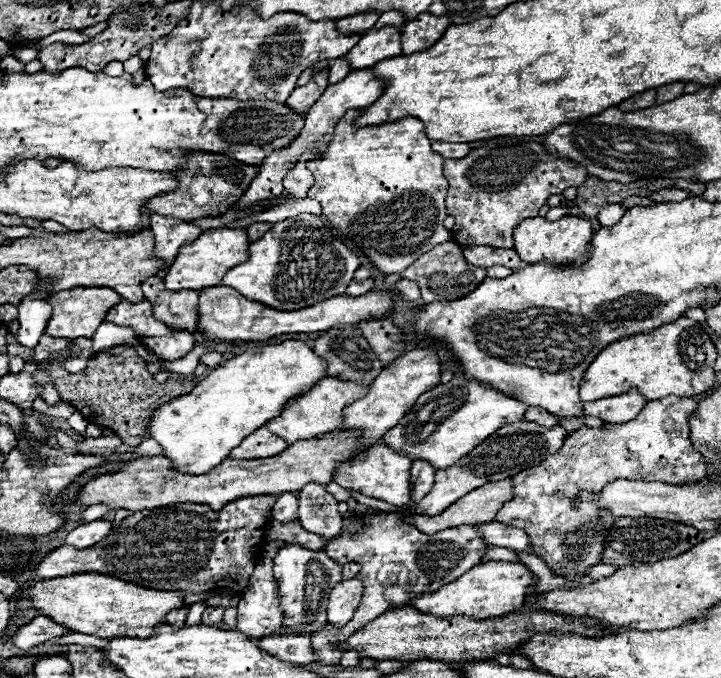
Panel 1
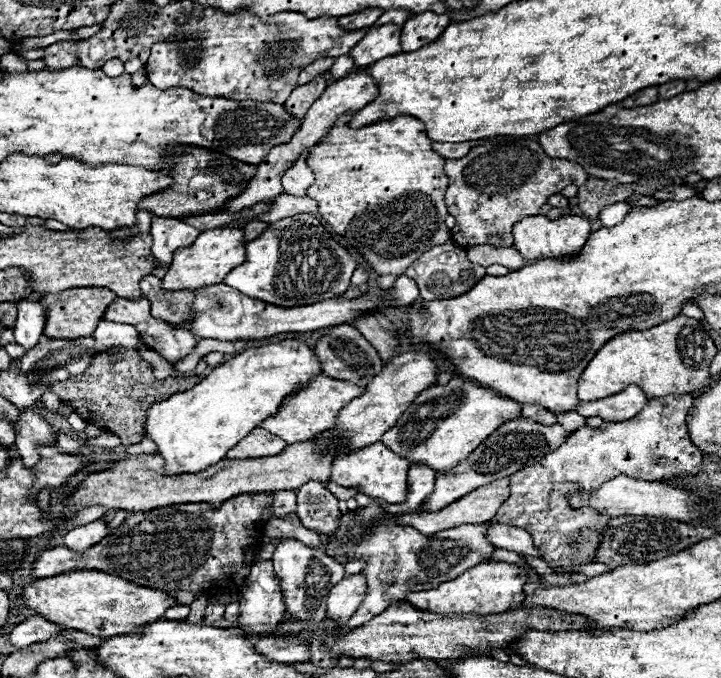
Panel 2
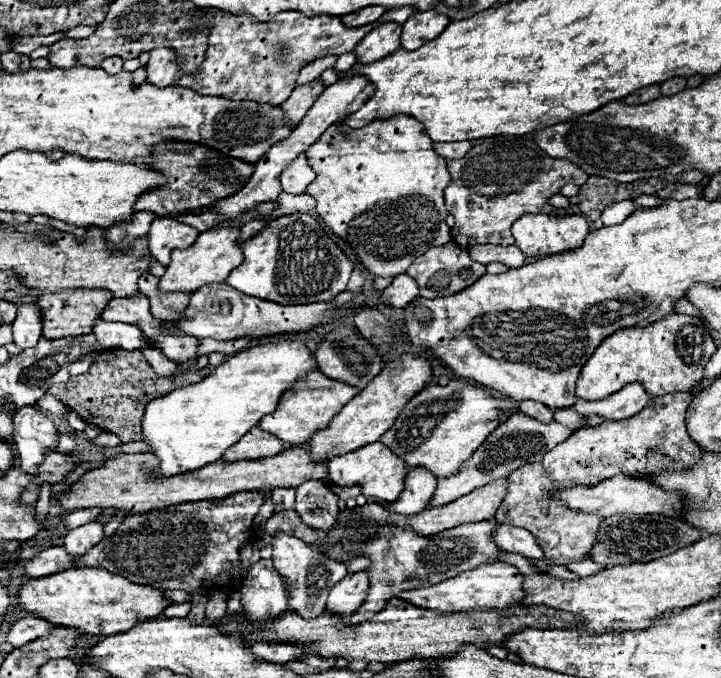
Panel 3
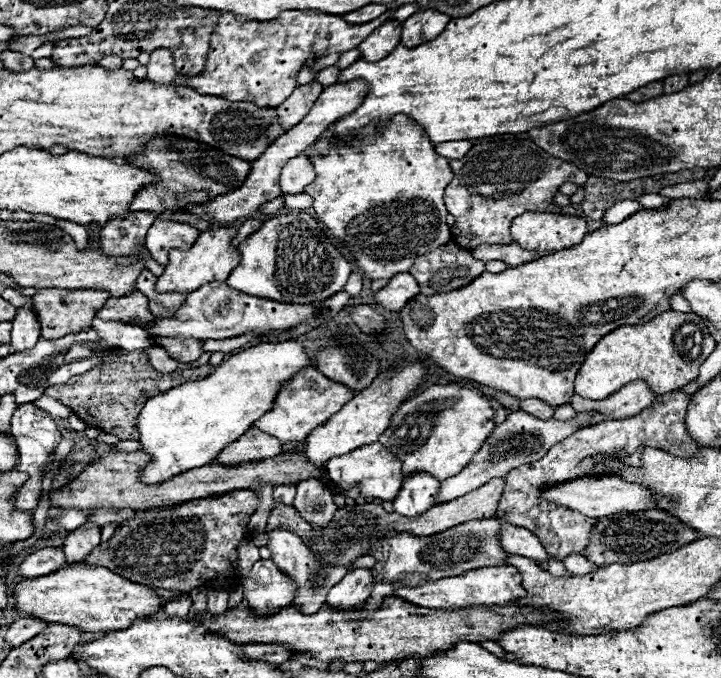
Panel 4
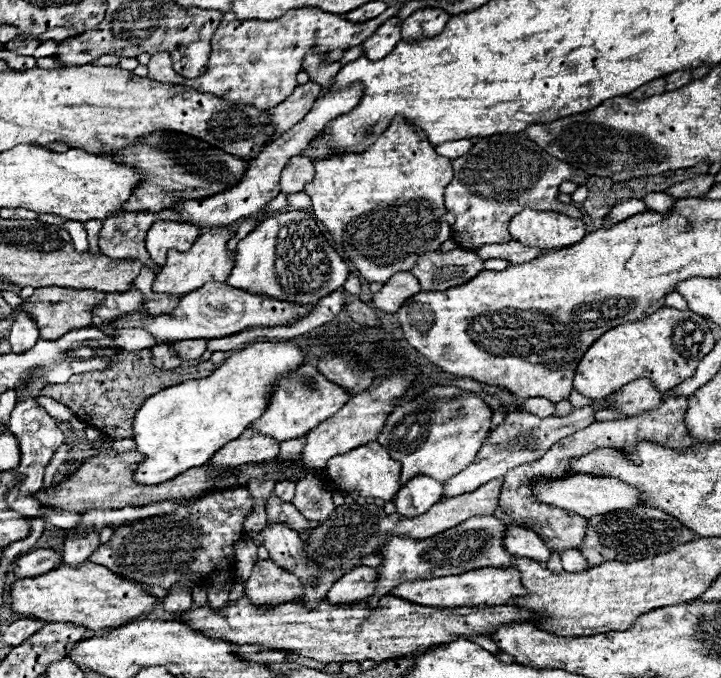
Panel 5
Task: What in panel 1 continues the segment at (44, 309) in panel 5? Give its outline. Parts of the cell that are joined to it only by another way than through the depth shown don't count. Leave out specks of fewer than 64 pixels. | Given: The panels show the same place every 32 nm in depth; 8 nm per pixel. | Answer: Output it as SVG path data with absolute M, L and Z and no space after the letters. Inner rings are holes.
M70 288L70 290L56 292L56 294L48 296L48 304L52 306L52 316L48 320L46 334L64 336L68 340L92 338L96 328L100 326L100 322L104 322L108 308L118 304L118 300L122 300L122 298L116 296L116 292L112 292L110 288Z

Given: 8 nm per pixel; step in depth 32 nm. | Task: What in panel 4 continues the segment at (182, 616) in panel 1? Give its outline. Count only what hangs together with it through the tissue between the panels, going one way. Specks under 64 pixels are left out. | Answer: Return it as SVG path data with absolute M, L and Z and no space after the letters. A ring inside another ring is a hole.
M182 592L178 598L170 598L164 602L164 612L170 616L186 616L190 612L192 600L188 592Z

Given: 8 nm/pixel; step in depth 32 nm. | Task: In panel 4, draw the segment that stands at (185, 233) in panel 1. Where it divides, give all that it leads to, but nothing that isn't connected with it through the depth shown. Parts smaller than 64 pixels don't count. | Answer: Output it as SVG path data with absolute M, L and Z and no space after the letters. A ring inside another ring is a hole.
M156 220L146 236L146 248L152 254L152 258L166 266L168 262L168 250L188 250L196 238L200 236L200 230L190 224L180 224L172 220Z

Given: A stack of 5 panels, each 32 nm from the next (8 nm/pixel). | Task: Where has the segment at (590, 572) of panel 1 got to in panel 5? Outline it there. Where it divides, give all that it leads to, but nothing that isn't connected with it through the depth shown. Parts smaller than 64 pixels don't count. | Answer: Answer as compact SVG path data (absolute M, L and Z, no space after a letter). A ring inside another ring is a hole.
M574 549L564 551L561 556L564 570L568 572L583 572L589 568L588 562Z

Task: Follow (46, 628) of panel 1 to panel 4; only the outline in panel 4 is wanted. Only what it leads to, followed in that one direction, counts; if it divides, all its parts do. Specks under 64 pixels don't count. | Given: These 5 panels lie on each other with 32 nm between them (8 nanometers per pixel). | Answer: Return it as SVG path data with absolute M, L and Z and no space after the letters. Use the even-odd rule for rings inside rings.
M26 616L26 618L16 620L16 622L6 630L4 640L6 640L10 646L20 646L20 644L28 642L28 638L40 634L40 630L44 632L46 626L48 626L48 622L38 620L38 618L32 618L32 616Z

